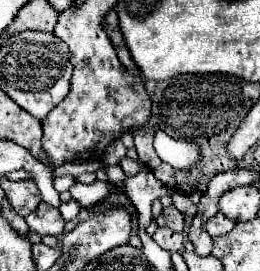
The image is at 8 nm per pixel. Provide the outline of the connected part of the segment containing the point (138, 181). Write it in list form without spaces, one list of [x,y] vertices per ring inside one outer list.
[[[143,167],[137,175],[127,177],[123,181],[121,189],[129,197],[135,211],[139,213],[139,219],[137,219],[139,237],[141,237],[141,241],[145,241],[145,237],[149,237],[145,229],[151,223],[151,203],[155,199],[161,199],[161,197],[169,195],[169,189],[161,181],[157,181],[157,177],[147,167]]]

